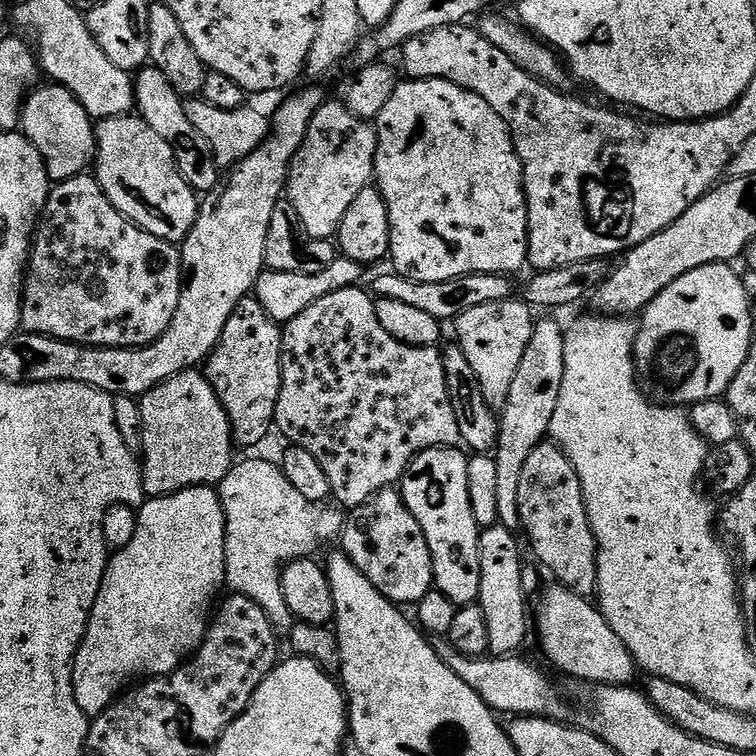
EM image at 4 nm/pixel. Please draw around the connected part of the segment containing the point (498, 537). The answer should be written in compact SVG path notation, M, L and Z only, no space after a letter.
M497 522L491 528L481 531L478 542L478 558L482 558L482 586L480 587L479 605L482 614L486 614L486 626L490 633L489 653L494 656L510 656L519 653L528 632L530 636L530 612L528 616L529 593L524 591L525 561L520 561L520 544L516 541L517 533Z

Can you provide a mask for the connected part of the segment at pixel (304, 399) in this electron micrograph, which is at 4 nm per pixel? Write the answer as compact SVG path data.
M357 286L354 288L334 290L330 294L326 294L326 298L318 298L318 302L314 302L314 306L306 306L306 310L302 310L302 314L298 314L298 318L287 321L287 323L283 325L284 345L282 346L282 366L280 367L282 370L282 386L280 387L280 393L278 394L278 406L276 407L276 418L274 421L278 432L280 428L281 434L288 439L287 443L289 445L301 448L302 450L307 450L309 454L314 454L314 458L318 458L318 466L322 466L322 470L326 473L326 479L330 481L330 490L332 491L331 499L344 510L356 508L359 504L364 504L366 501L372 499L372 497L377 496L382 490L399 485L400 481L404 479L404 472L411 466L412 459L414 459L419 452L425 452L431 448L455 448L461 443L460 431L458 430L458 418L454 414L454 406L450 402L450 390L446 384L446 366L444 365L441 349L436 346L419 348L418 346L410 346L409 344L398 342L398 338L390 338L390 334L386 334L385 328L382 327L382 322L378 322L376 300L373 299L367 291L364 293L362 289L363 287Z

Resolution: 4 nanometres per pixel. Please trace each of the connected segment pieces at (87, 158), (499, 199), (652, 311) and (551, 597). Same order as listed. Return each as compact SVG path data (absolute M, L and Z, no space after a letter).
M49 83L47 87L37 87L29 91L22 113L23 135L27 136L38 150L38 154L42 154L49 181L59 182L75 176L83 176L93 167L96 159L94 121L82 106L82 102L74 98L70 89L54 83Z
M411 78L397 83L394 94L390 94L390 102L382 106L380 115L375 121L376 130L376 171L375 187L379 188L386 202L386 210L390 214L390 261L395 275L404 276L414 282L446 282L450 278L458 278L466 274L513 274L520 267L528 264L528 199L524 196L524 168L516 153L516 144L512 141L512 132L508 124L478 94L468 92L449 80L414 80Z
M731 263L707 264L682 274L639 317L634 349L637 377L649 389L657 388L669 405L721 399L754 346L750 302L741 273L732 268Z
M553 583L540 600L540 613L534 616L534 632L540 635L540 648L544 656L560 672L585 680L588 686L597 684L631 685L638 673L638 665L630 650L610 630L606 618L591 599L566 590L561 584Z

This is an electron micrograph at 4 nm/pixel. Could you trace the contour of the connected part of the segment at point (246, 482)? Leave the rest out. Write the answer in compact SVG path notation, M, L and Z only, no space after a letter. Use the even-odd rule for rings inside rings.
M256 460L252 464L252 468L247 468L246 465L240 462L233 463L232 469L226 474L226 478L221 480L218 485L220 501L224 507L224 521L226 522L226 538L224 539L224 579L227 587L231 589L235 595L245 596L254 602L258 602L258 606L262 606L262 610L266 614L266 618L270 618L270 622L281 633L291 633L294 617L290 606L286 606L286 594L282 594L282 578L284 577L284 569L292 563L293 560L303 560L313 555L312 551L319 546L323 540L335 541L340 533L344 530L344 522L346 519L345 513L339 507L331 506L332 508L324 508L323 503L315 504L306 498L302 498L302 494L298 494L298 490L294 490L294 486L290 486L290 478L286 478L283 468L279 463L268 460Z

